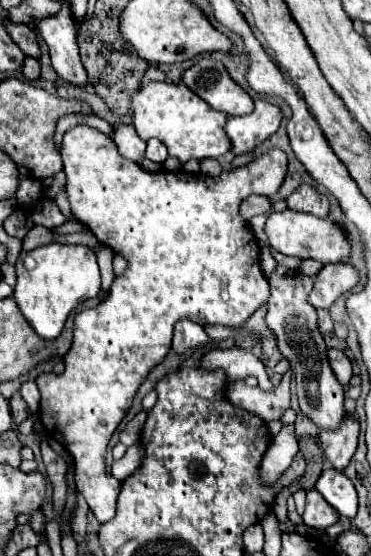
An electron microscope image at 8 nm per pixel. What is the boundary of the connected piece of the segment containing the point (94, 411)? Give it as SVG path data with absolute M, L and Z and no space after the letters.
M75 126L71 128L69 132L65 132L63 136L63 150L61 150L61 156L63 156L63 170L67 174L67 194L69 194L69 202L71 202L71 212L75 214L75 218L79 222L83 222L85 226L91 228L91 232L97 236L97 240L113 250L117 250L121 256L125 256L129 260L129 266L127 270L117 276L111 284L111 290L107 294L107 298L97 306L97 308L91 308L91 310L83 310L75 316L75 330L73 330L73 344L71 344L71 350L67 352L67 356L63 358L65 360L65 372L63 374L39 374L35 378L37 386L39 386L39 392L41 392L41 408L39 408L39 416L41 416L41 422L45 426L45 430L59 442L63 444L63 448L71 454L71 458L75 460L75 482L77 482L77 490L85 496L91 512L95 514L95 518L103 524L103 522L109 522L113 516L115 516L115 506L117 506L117 494L119 494L119 486L121 482L115 480L113 476L107 476L105 474L105 452L107 452L107 442L111 438L111 434L115 432L115 428L119 426L119 422L123 420L123 416L127 414L127 410L131 408L131 402L133 402L133 396L137 392L137 388L141 386L141 382L147 378L147 374L151 372L153 366L157 366L165 354L169 352L171 348L171 338L173 338L173 326L177 320L181 318L187 318L191 322L197 322L201 326L205 324L223 324L223 326L229 326L229 328L243 328L245 322L253 316L255 310L259 310L267 298L269 298L269 282L265 278L265 274L261 276L261 266L259 266L259 242L257 238L253 236L249 224L239 216L239 204L251 196L251 194L261 194L261 196L273 196L279 186L283 184L283 178L287 174L287 156L283 150L269 150L267 154L259 156L257 160L249 162L247 166L241 166L241 168L229 168L229 170L223 170L219 176L207 176L207 174L187 174L187 172L147 172L143 168L139 168L133 160L127 160L123 158L115 144L109 140L109 136L105 136L103 132L95 130L95 128L89 128L89 126Z

